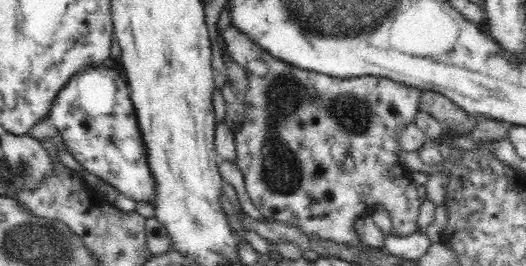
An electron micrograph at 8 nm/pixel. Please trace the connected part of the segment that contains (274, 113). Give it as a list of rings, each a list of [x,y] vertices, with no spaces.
[[[231,23],[222,33],[223,44],[230,54],[230,57],[238,63],[239,67],[245,70],[247,80],[247,92],[243,99],[245,103],[245,122],[239,126],[239,130],[234,131],[234,141],[236,144],[236,163],[243,177],[245,177],[245,190],[255,206],[255,209],[262,215],[264,219],[278,220],[296,226],[303,234],[308,236],[316,236],[316,238],[325,238],[337,244],[348,244],[348,246],[356,246],[356,248],[367,248],[367,245],[361,241],[357,231],[355,231],[354,222],[357,218],[365,215],[367,208],[372,205],[380,204],[385,206],[385,210],[389,212],[392,220],[392,234],[395,236],[411,236],[411,233],[418,230],[417,215],[421,214],[419,198],[417,197],[417,189],[413,181],[407,175],[407,169],[399,161],[398,152],[399,141],[398,134],[402,130],[403,125],[414,122],[414,116],[420,110],[419,98],[421,98],[422,90],[409,86],[397,81],[390,80],[385,77],[377,77],[366,75],[363,77],[354,77],[349,81],[331,77],[327,74],[315,74],[309,70],[292,66],[289,62],[283,62],[274,56],[271,56],[263,47],[255,44],[242,30],[239,30],[234,23]]]

